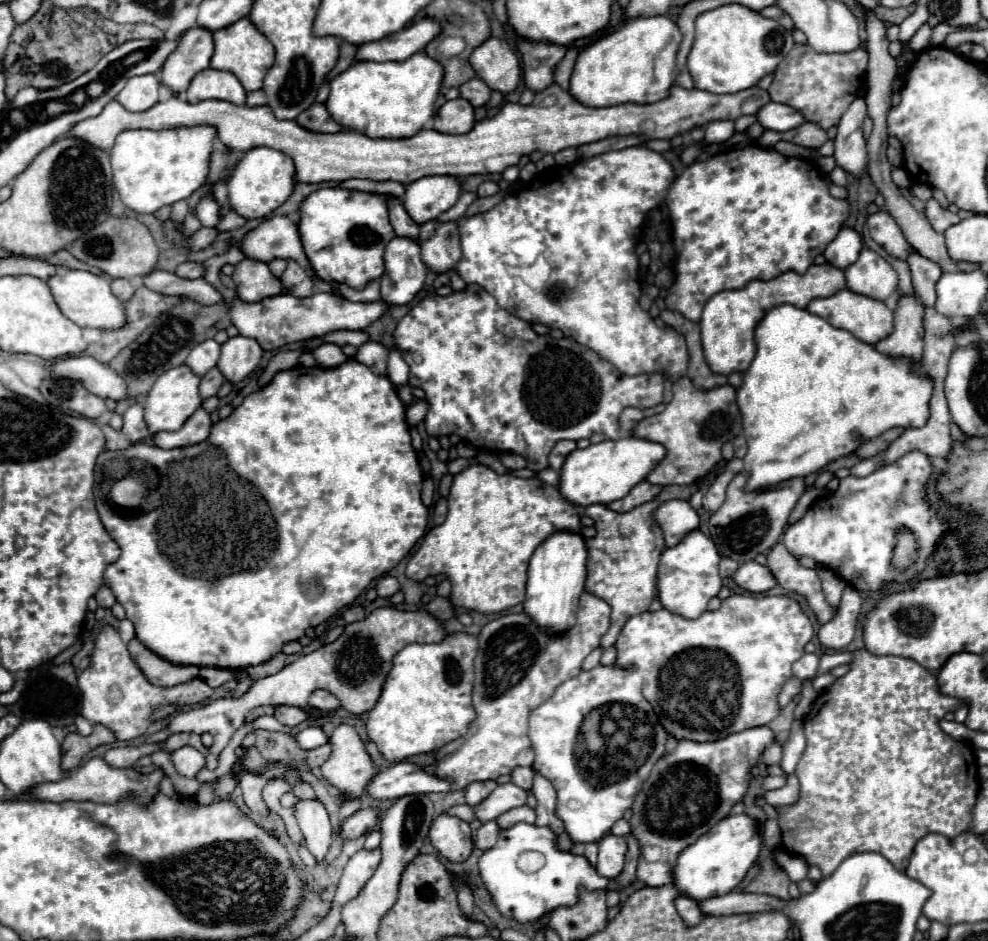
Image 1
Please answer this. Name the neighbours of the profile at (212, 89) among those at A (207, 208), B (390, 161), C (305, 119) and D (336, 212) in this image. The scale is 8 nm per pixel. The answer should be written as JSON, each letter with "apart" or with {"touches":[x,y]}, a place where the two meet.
{"A":"apart","B":{"touches":[212,99]},"C":"apart","D":"apart"}

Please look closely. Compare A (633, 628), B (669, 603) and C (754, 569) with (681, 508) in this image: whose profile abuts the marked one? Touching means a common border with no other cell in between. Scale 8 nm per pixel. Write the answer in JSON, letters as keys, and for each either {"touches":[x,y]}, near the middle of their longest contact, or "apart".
{"A":"apart","B":{"touches":[683,537]},"C":"apart"}

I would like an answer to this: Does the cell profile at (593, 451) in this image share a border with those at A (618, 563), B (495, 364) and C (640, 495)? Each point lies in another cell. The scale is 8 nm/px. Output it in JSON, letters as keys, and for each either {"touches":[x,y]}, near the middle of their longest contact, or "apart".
{"A":{"touches":[594,503]},"B":{"touches":[613,439]},"C":{"touches":[627,493]}}

